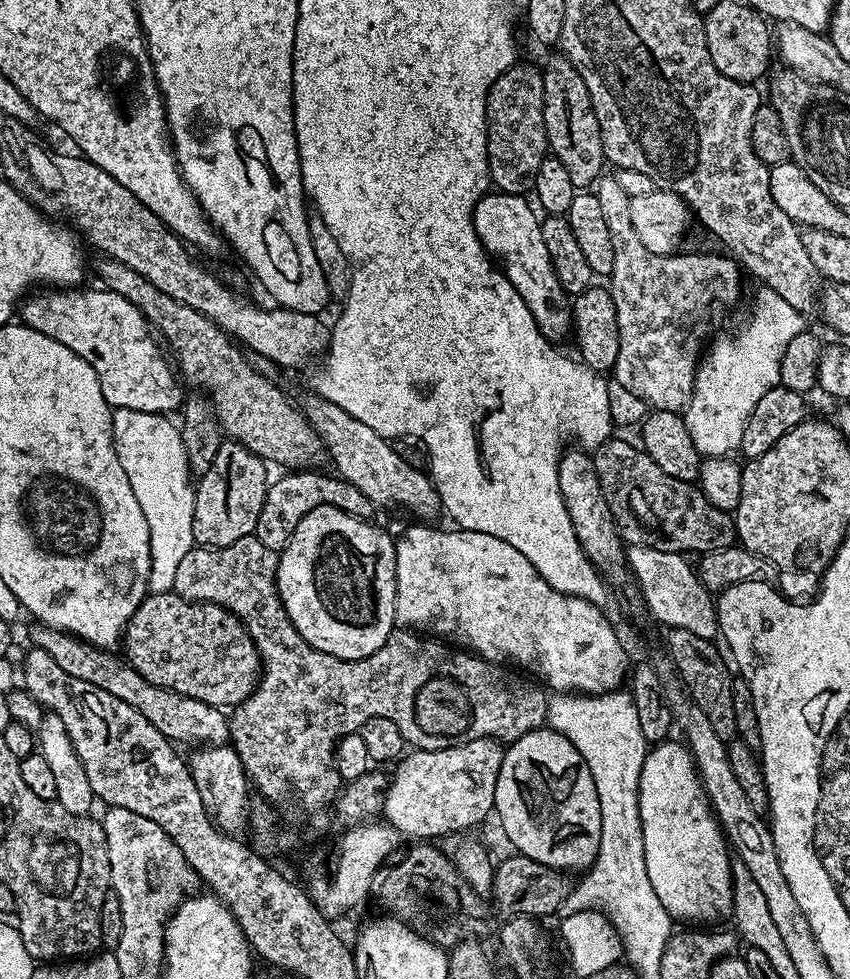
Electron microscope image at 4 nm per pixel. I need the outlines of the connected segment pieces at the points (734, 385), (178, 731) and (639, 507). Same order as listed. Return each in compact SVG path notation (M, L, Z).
M757 287L756 301L752 304L752 317L748 325L736 337L724 336L721 340L711 341L712 349L699 361L696 370L696 381L692 397L688 399L682 415L686 422L686 430L690 430L690 438L694 438L694 446L700 451L701 457L732 456L742 442L742 430L746 430L746 422L750 414L754 414L754 406L758 406L762 394L777 387L780 382L780 363L784 347L794 338L794 334L805 331L805 317L786 298L778 298L774 290Z
M36 622L31 625L28 636L31 647L46 650L70 678L82 678L82 682L90 682L90 686L98 686L106 690L106 694L114 694L114 698L122 698L126 706L134 706L150 726L162 730L162 734L167 740L184 744L192 743L192 746L224 746L229 743L230 733L228 731L229 717L221 709L210 706L206 702L198 702L194 698L186 698L174 690L166 690L162 686L154 686L146 682L132 669L132 665L123 659L118 660L101 648L95 648L92 644L87 644L85 640L80 640L76 636L71 636L69 632L59 632L56 628L51 628L45 624Z
M609 438L604 444L597 446L591 453L591 458L594 470L598 470L598 482L602 482L602 494L606 494L606 506L610 506L610 514L618 526L625 545L641 544L650 546L654 550L703 554L719 548L731 548L737 543L733 513L719 512L695 483L687 484L678 478L670 478L670 474L665 474L654 463L654 458L644 453L643 447L635 443L632 445L628 440L616 439Z

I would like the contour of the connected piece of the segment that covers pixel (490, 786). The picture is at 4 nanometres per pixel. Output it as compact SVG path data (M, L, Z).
M487 736L436 747L440 748L433 752L409 751L395 765L396 773L391 773L382 816L401 837L416 836L412 838L428 842L436 838L432 836L472 828L493 815L494 786L498 786L498 770L502 770L504 757L501 741Z

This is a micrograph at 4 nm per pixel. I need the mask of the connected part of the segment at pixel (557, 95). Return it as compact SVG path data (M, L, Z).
M555 54L542 64L544 74L544 125L551 155L566 166L570 182L578 190L587 189L601 179L606 168L602 134L598 118L594 114L594 102L590 102L590 90L582 82L582 74L562 54Z

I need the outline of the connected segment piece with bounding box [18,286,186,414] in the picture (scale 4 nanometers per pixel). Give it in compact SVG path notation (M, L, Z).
M68 286L63 290L33 291L19 305L19 319L26 327L38 330L38 334L46 334L46 338L54 338L54 342L62 342L66 350L74 350L74 354L78 354L82 362L91 366L94 374L98 374L98 382L102 386L102 398L106 398L109 408L161 414L172 414L175 408L177 411L185 401L186 388L173 361L166 355L161 341L154 335L154 329L148 323L148 319L141 314L138 306L134 306L134 302L122 298L122 294L107 291L100 286L84 287Z

